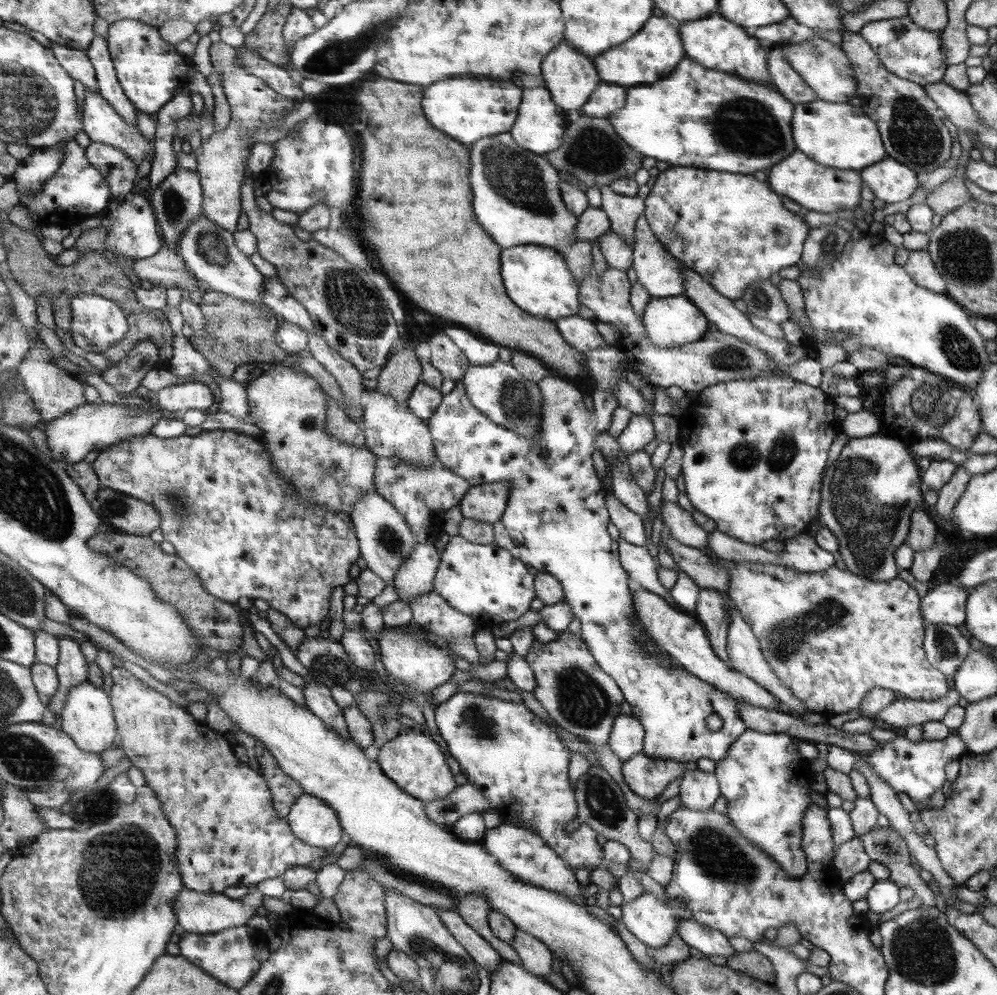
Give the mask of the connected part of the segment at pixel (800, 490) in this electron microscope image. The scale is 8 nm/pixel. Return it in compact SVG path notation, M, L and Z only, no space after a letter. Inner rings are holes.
M767 372L754 378L740 379L730 382L719 382L701 390L699 395L693 399L690 406L691 416L682 424L679 440L683 446L683 459L681 460L681 473L685 480L685 493L694 505L695 510L702 512L704 516L712 518L716 523L716 529L740 542L762 547L762 544L769 541L786 541L786 539L798 537L811 524L813 518L819 514L820 504L820 480L822 472L828 464L828 450L830 444L840 430L841 422L838 420L826 420L826 404L832 404L828 397L820 388L812 388L808 383L792 380L780 372Z

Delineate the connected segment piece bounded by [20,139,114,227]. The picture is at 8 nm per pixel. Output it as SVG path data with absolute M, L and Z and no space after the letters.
M72 139L68 141L65 147L65 161L58 174L49 181L44 191L40 191L38 195L31 196L31 198L23 197L23 203L20 205L24 205L27 211L36 212L41 225L52 223L61 227L71 227L78 222L84 222L87 218L100 216L111 205L112 198L114 197L107 176L88 158L87 148L80 146L78 140Z

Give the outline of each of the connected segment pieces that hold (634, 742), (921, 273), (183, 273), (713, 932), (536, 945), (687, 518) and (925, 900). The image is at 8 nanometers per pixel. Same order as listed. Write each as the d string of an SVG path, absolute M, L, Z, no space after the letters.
M620 715L615 718L611 728L610 744L612 752L624 762L644 749L645 728L632 715Z
M928 250L911 251L905 265L911 277L924 288L946 294L947 281L941 274Z
M163 246L150 258L135 260L133 273L139 280L149 280L153 286L166 289L177 286L180 290L196 292L201 282L187 269L182 257L173 250Z
M693 918L682 919L677 923L678 936L684 940L689 948L696 948L706 958L709 956L725 956L727 959L736 954L730 946L728 937L715 928L702 926Z
M517 930L511 945L523 966L532 974L546 976L553 971L551 950L531 934Z
M662 501L660 516L664 527L668 527L670 534L682 545L703 550L708 548L708 534L700 528L691 516L678 503Z
M877 824L870 832L858 837L863 842L866 854L873 861L882 863L890 869L890 880L894 881L899 887L912 887L915 890L915 896L918 896L922 901L922 908L936 908L934 893L928 887L927 882L920 878L919 872L912 867L914 861L909 853L906 841L896 832L896 829L893 829L890 825L882 827Z

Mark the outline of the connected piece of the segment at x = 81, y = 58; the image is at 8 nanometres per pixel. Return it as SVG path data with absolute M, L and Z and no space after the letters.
M53 43L53 50L60 63L66 67L68 73L77 81L80 81L86 88L92 92L100 92L100 82L98 79L97 68L95 63L90 59L88 52L76 50L76 48L68 48L64 44Z

